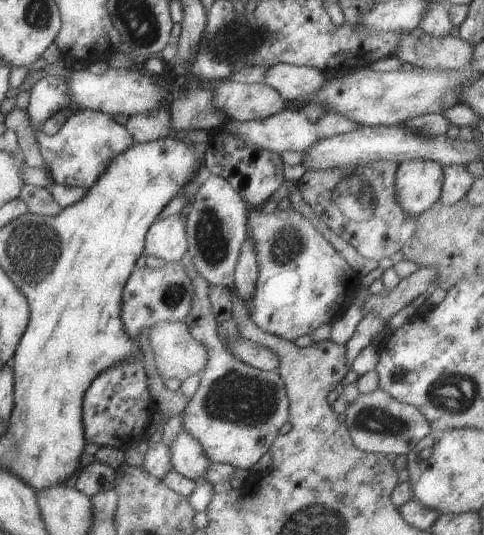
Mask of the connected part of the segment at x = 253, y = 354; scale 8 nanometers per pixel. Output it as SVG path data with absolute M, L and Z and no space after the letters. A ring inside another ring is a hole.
M243 337L238 338L238 340L232 340L232 342L224 340L224 344L238 360L242 360L248 366L253 366L263 371L278 369L278 356L267 346L260 346L253 340L244 339Z

